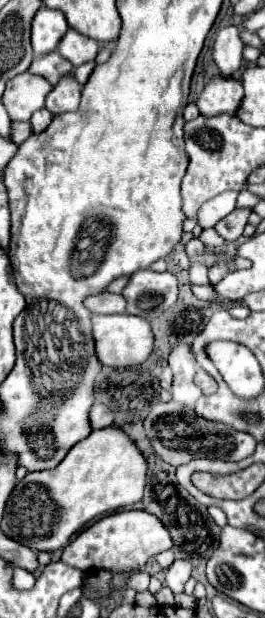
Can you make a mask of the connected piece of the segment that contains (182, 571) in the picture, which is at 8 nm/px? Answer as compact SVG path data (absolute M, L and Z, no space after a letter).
M176 559L174 565L166 571L166 585L174 591L174 593L182 593L184 591L184 583L190 579L190 571L192 571L192 563L188 559Z

